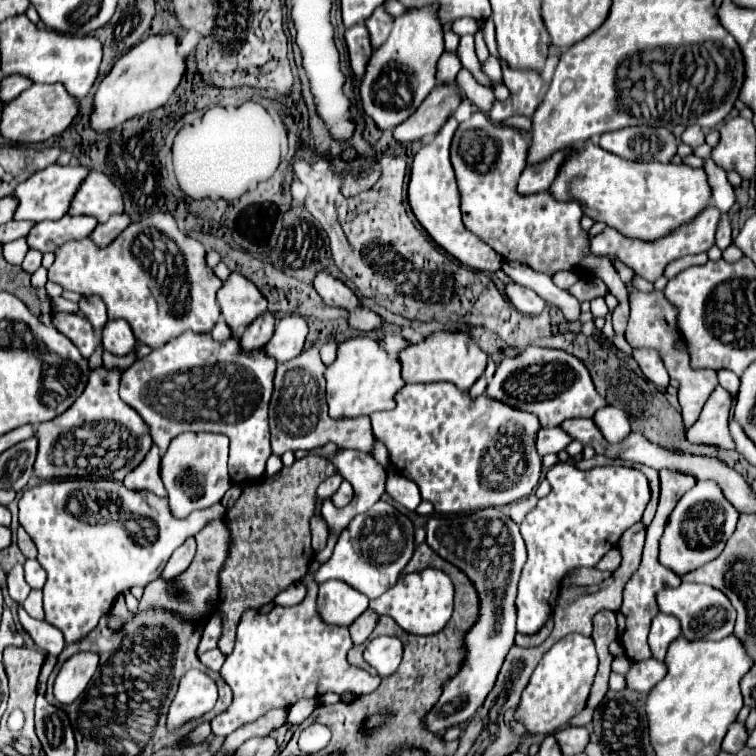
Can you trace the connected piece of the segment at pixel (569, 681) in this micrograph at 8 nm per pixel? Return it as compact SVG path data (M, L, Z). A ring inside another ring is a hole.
M566 636L558 640L542 656L540 664L530 676L530 682L522 692L522 702L516 710L516 718L526 726L526 730L538 732L538 734L550 734L556 728L564 728L572 716L584 710L588 692L596 674L596 666L598 666L598 656L596 656L592 638Z

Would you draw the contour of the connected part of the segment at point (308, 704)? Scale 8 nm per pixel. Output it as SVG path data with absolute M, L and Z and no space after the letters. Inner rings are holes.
M300 700L294 706L288 708L288 716L284 720L284 726L298 726L304 718L308 718L314 712L314 706L318 706L318 700Z

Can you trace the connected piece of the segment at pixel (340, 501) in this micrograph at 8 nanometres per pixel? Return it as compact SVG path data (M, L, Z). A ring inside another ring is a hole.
M342 482L342 486L338 488L338 492L332 496L334 506L346 506L352 500L352 484L350 482Z

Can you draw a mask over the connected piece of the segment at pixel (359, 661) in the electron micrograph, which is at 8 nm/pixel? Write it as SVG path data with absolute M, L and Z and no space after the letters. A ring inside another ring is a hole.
M354 646L354 648L348 652L348 662L354 664L354 666L358 666L358 668L368 670L370 674L376 674L374 668L372 668L368 662L364 662L364 658L362 658L362 648L360 648L360 646Z

